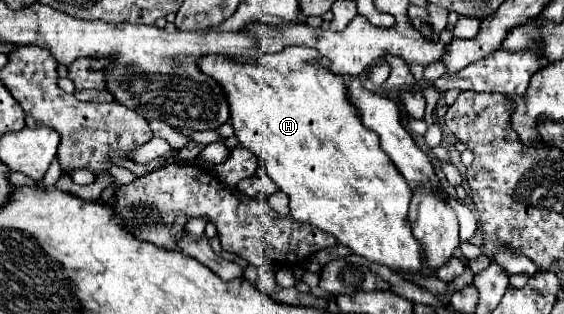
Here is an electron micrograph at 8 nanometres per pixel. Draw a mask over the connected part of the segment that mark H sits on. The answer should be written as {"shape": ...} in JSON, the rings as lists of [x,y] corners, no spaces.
{"shape":[[[291,45],[279,53],[263,55],[255,63],[239,63],[225,55],[207,55],[199,59],[199,67],[223,87],[235,137],[241,147],[253,151],[259,161],[265,163],[271,179],[287,193],[293,219],[335,235],[341,245],[347,245],[373,263],[403,271],[421,269],[419,241],[413,239],[409,225],[409,201],[413,191],[393,167],[387,153],[381,151],[379,137],[363,127],[357,109],[349,101],[345,77],[329,71],[329,61],[321,59],[319,51]]]}

